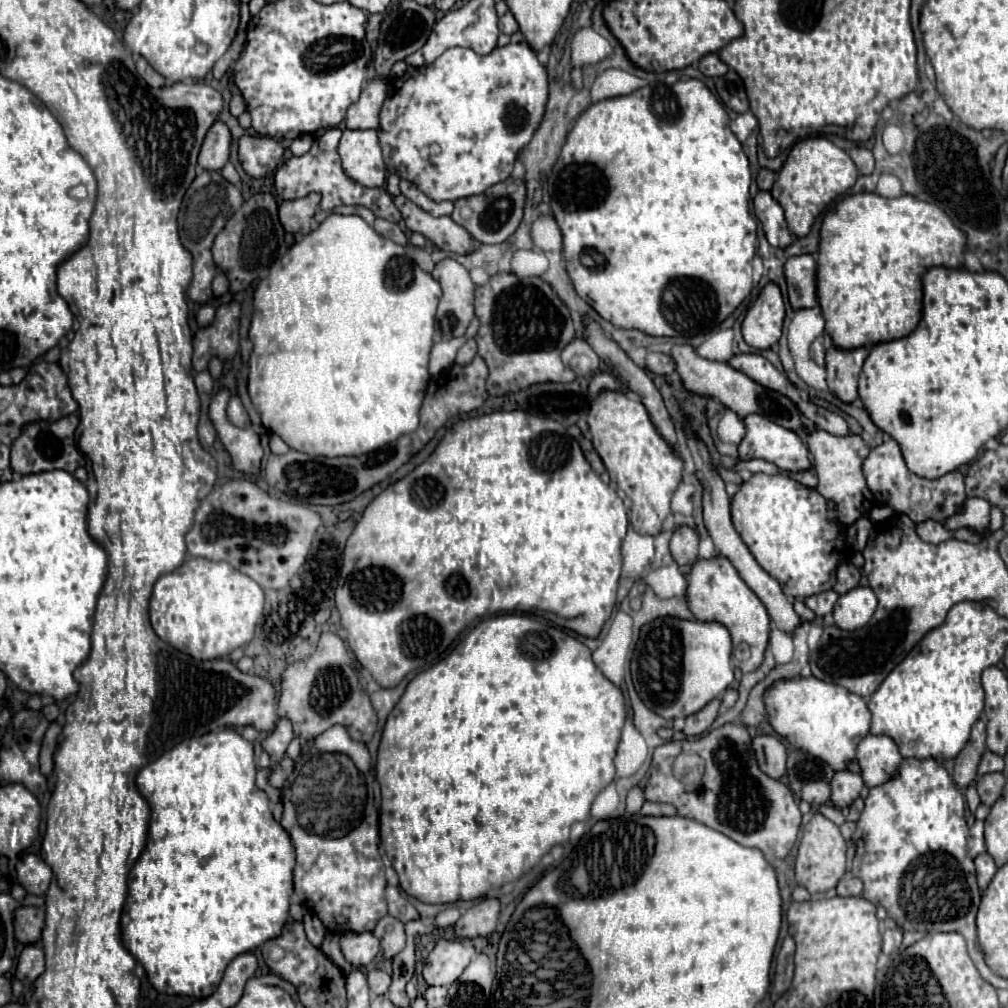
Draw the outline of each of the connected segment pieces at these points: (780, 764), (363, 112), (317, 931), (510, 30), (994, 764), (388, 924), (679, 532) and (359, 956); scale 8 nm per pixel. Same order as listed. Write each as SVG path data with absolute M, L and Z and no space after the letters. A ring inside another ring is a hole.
M755 736L753 750L757 752L755 744L759 744L763 752L763 760L759 762L759 768L771 778L781 778L785 774L785 760L787 760L787 752L781 740L777 736Z
M381 78L367 80L361 92L361 98L355 104L351 104L347 110L349 118L345 118L345 126L349 130L357 130L357 118L363 118L363 128L379 130L379 110L381 110L385 92L387 92L387 84Z
M305 914L303 916L303 926L305 926L305 934L307 934L309 942L319 948L321 940L323 940L323 934L325 934L323 922L319 922L319 918L315 918L315 914Z
M507 12L505 16L501 16L501 18L499 18L499 30L501 30L503 34L507 34L507 36L511 36L511 34L515 34L515 32L519 30L517 20L513 18L513 14L511 14L511 12Z
M985 750L983 758L981 758L981 764L979 764L979 776L991 774L991 772L1001 772L1001 770L1003 770L1003 758Z
M385 916L377 922L373 934L379 938L381 942L381 950L383 950L383 958L391 960L395 954L399 954L399 950L403 950L405 946L405 930L403 930L403 922L399 922L393 916Z
M679 526L671 536L671 554L681 566L681 572L685 574L689 566L697 560L697 546L699 546L699 534L691 526Z
M347 932L339 938L339 946L345 960L355 968L367 966L379 952L379 942L371 932L363 932L363 934Z

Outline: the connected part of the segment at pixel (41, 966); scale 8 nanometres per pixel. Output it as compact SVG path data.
M39 944L25 946L23 952L19 954L15 978L21 980L25 986L29 986L29 984L35 982L35 978L39 974L43 974L43 970L45 970L45 954L43 954L43 948Z

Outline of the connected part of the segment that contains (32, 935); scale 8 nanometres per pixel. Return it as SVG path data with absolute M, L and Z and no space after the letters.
M23 906L15 910L15 936L23 944L35 944L41 936L45 922L45 910L35 906Z

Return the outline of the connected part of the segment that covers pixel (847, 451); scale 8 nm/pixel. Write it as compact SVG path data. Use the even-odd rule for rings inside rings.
M823 430L811 432L809 436L805 436L805 442L807 442L811 454L815 456L815 470L817 470L817 478L819 478L819 484L815 490L821 496L825 496L827 500L837 502L837 514L843 524L847 524L847 526L853 524L859 516L863 516L865 512L869 512L873 508L873 494L869 492L863 472L861 472L861 464L869 454L869 448L857 434L839 438L829 432L823 432Z

